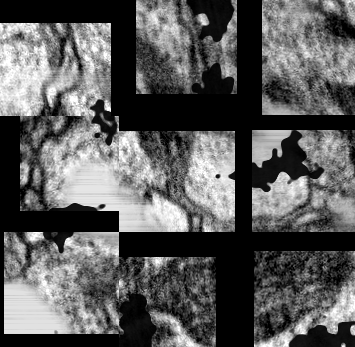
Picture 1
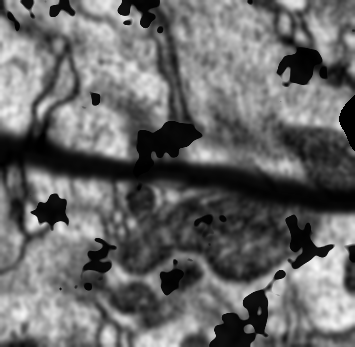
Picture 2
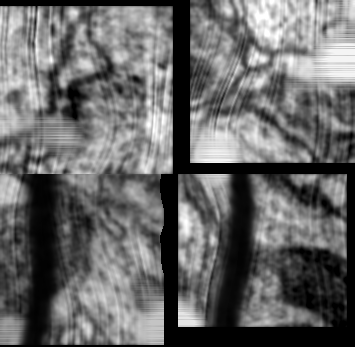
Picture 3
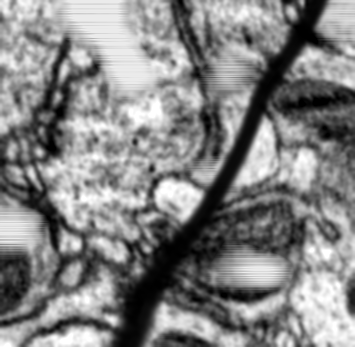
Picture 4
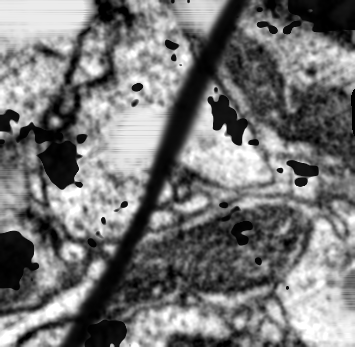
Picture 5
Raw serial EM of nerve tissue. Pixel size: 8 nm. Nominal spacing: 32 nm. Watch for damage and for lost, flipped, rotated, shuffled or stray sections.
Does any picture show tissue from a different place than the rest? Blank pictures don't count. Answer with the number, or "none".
none

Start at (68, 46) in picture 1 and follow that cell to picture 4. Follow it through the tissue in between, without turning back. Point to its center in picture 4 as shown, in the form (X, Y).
(81, 57)

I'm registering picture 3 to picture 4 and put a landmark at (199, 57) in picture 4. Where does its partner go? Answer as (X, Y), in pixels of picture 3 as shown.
(209, 215)

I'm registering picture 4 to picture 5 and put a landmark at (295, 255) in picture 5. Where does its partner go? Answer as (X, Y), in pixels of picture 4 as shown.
(293, 257)

